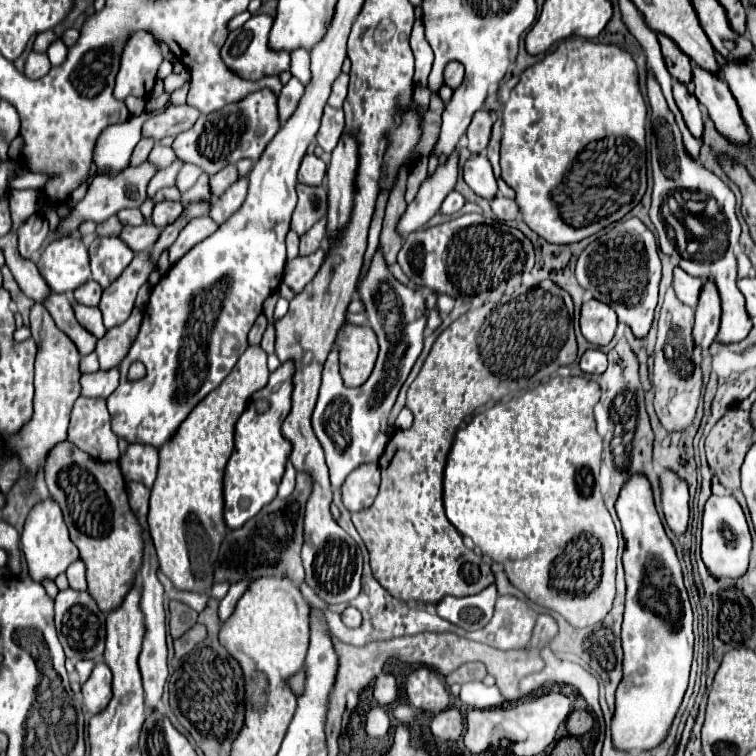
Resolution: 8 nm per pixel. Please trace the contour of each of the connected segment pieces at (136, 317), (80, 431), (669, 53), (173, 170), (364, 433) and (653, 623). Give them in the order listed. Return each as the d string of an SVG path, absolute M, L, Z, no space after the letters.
M134 308L130 318L124 324L110 328L98 340L96 352L98 352L98 360L100 360L102 370L114 368L122 362L122 358L128 354L128 350L132 346L132 340L136 338L136 334L140 330L140 322L142 322L142 312L138 308Z
M80 396L70 414L68 440L96 460L114 462L120 458L118 436L110 430L106 400Z
M658 34L658 42L662 46L662 56L664 56L664 62L666 62L666 68L668 72L688 84L690 78L692 78L692 62L686 54L682 54L682 50L678 50L678 46L674 46L674 42L670 42L664 34Z
M178 158L174 160L172 166L160 170L148 184L148 198L152 198L160 188L166 188L166 186L174 186L176 184L176 176L178 176L178 170L184 166L184 162Z
M380 246L374 252L370 268L356 290L364 304L364 314L368 316L370 326L378 336L380 352L370 378L358 388L344 386L338 372L339 352L336 348L328 354L328 360L324 364L320 396L312 414L312 428L326 452L332 488L340 488L344 478L358 466L378 462L378 458L382 456L388 444L388 414L396 402L400 386L408 378L424 344L426 302L422 290L408 288L390 274Z
M632 476L622 492L620 492L620 498L616 502L616 512L618 512L618 518L622 522L622 534L624 534L624 540L626 540L626 548L624 548L624 556L622 556L622 562L624 562L624 572L626 572L626 610L624 610L624 622L622 622L622 648L624 648L624 678L616 690L616 712L614 712L614 718L612 718L612 742L618 750L650 750L650 748L656 748L664 742L668 730L670 730L670 724L680 708L680 702L682 702L682 696L686 692L686 686L688 686L688 674L690 674L690 664L692 664L692 642L694 642L694 636L692 636L692 608L690 608L690 602L688 602L688 592L684 588L684 582L682 582L682 570L680 570L680 562L676 558L676 550L670 542L670 538L666 536L664 532L664 526L660 522L660 516L656 512L656 506L654 506L654 498L652 498L652 488L650 488L650 482L644 478L644 476Z

